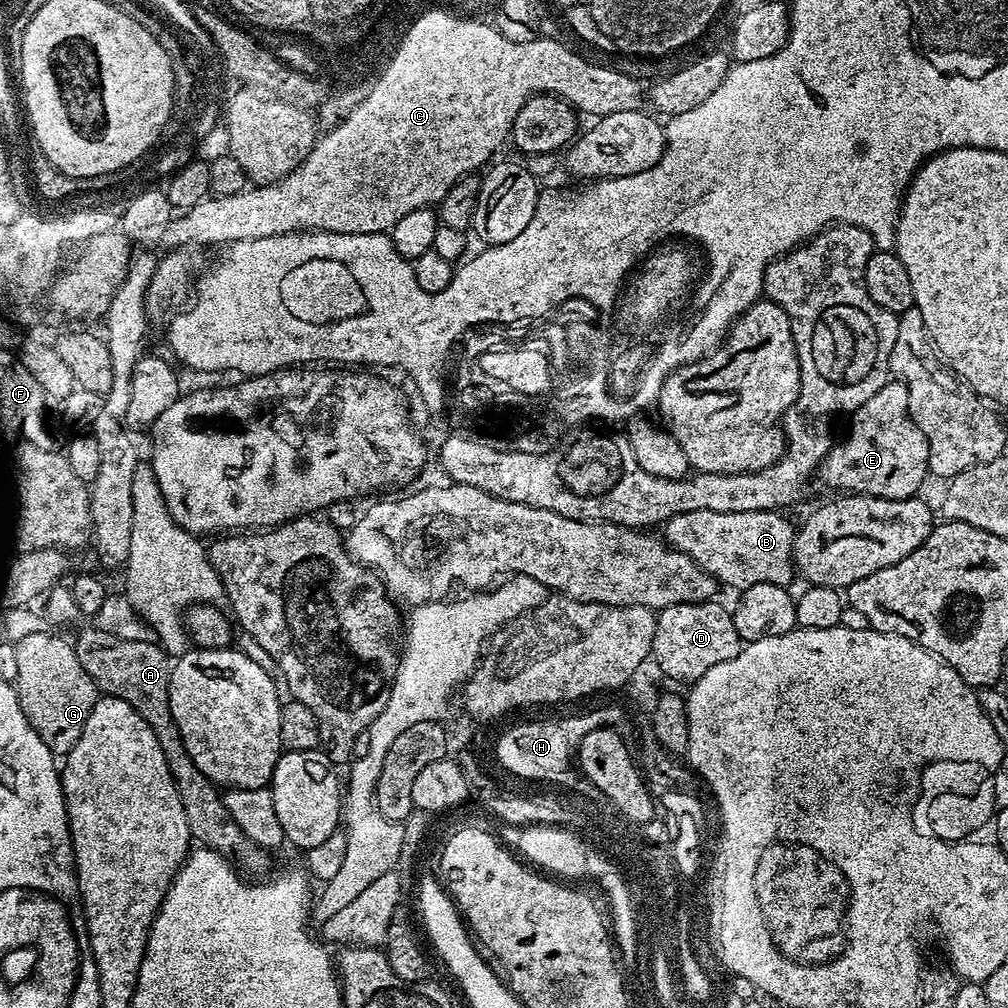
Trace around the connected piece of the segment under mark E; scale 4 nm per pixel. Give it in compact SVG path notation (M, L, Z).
M896 378L889 379L887 384L859 408L851 413L852 425L848 428L848 437L844 441L833 443L828 457L818 469L819 479L824 479L828 488L837 488L840 494L859 494L861 496L877 496L891 500L910 500L917 495L916 492L924 484L924 479L929 479L928 469L928 444L922 430L912 420L908 409L908 388L906 384Z

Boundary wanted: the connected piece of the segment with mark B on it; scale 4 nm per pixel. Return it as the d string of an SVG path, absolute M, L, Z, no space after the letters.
M694 510L683 512L663 521L662 536L671 547L691 556L692 561L702 570L706 570L721 585L729 584L735 590L743 590L751 584L791 585L794 577L792 544L794 541L794 524L779 511L774 512L731 512L718 514L718 510Z

